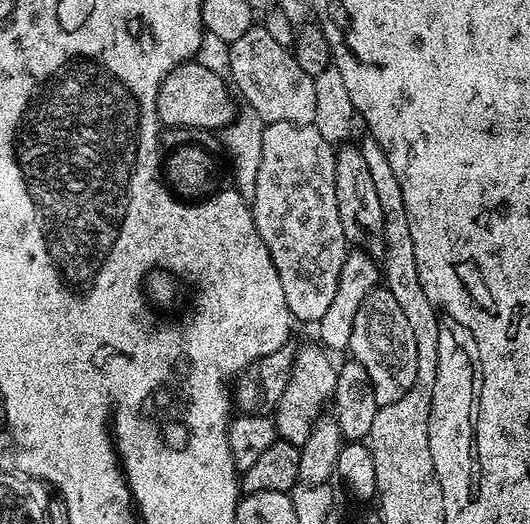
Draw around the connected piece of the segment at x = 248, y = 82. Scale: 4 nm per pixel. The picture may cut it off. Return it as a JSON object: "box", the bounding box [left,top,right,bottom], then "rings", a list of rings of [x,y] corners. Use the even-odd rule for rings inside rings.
{"box":[228,26,315,124],"rings":[[[254,26],[229,44],[228,79],[239,93],[240,99],[246,100],[248,111],[265,124],[291,122],[292,124],[312,124],[315,118],[314,77],[302,70],[295,62],[289,48],[279,46],[263,26]]]}

